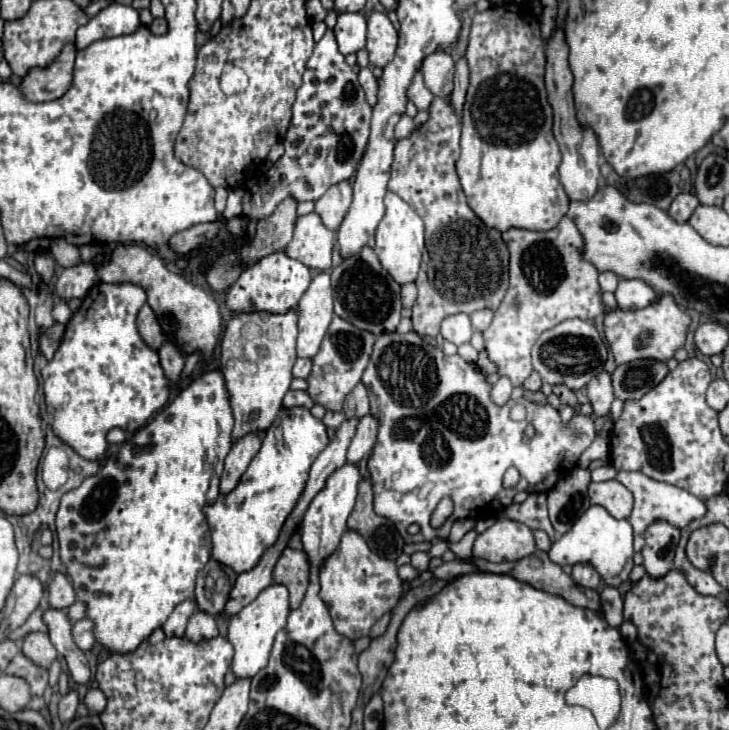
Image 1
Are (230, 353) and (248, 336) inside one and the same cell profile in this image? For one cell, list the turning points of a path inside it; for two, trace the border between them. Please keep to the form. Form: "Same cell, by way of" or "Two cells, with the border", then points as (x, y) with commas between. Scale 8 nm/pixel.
Same cell, by way of (238, 344)

